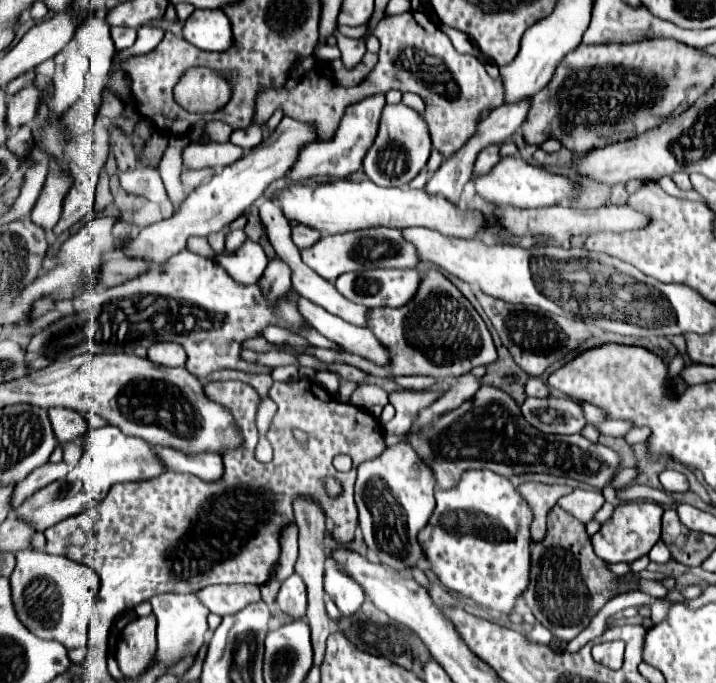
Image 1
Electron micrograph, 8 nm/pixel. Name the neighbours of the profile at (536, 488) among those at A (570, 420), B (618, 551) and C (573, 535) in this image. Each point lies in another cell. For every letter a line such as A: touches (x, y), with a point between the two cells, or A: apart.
A: apart
B: apart
C: touches (546, 525)

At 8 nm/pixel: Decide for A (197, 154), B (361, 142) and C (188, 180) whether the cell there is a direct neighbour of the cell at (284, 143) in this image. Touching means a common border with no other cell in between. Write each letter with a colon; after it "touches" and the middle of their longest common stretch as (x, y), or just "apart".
A: touches (230, 163)
B: touches (297, 153)
C: touches (202, 183)

